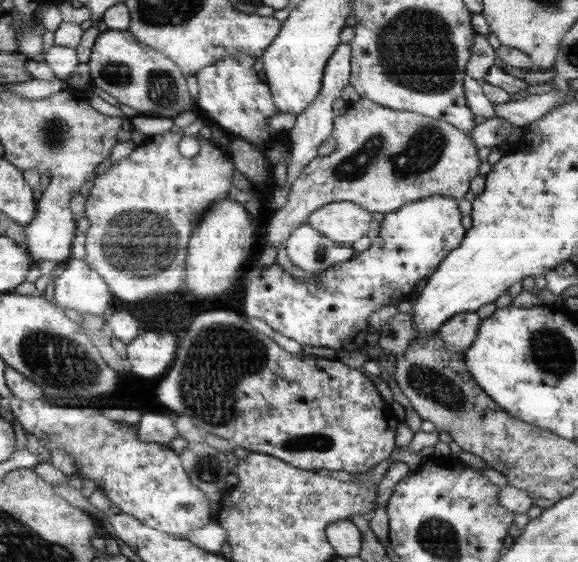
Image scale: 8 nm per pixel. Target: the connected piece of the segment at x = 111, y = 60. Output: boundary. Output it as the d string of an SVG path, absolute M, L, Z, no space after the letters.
M108 29L100 33L91 49L91 56L87 64L89 65L90 84L92 86L100 87L121 104L130 106L132 109L144 113L144 115L176 118L180 113L192 109L192 105L195 105L194 99L188 93L186 77L184 77L181 67L165 53L142 43L128 30Z

